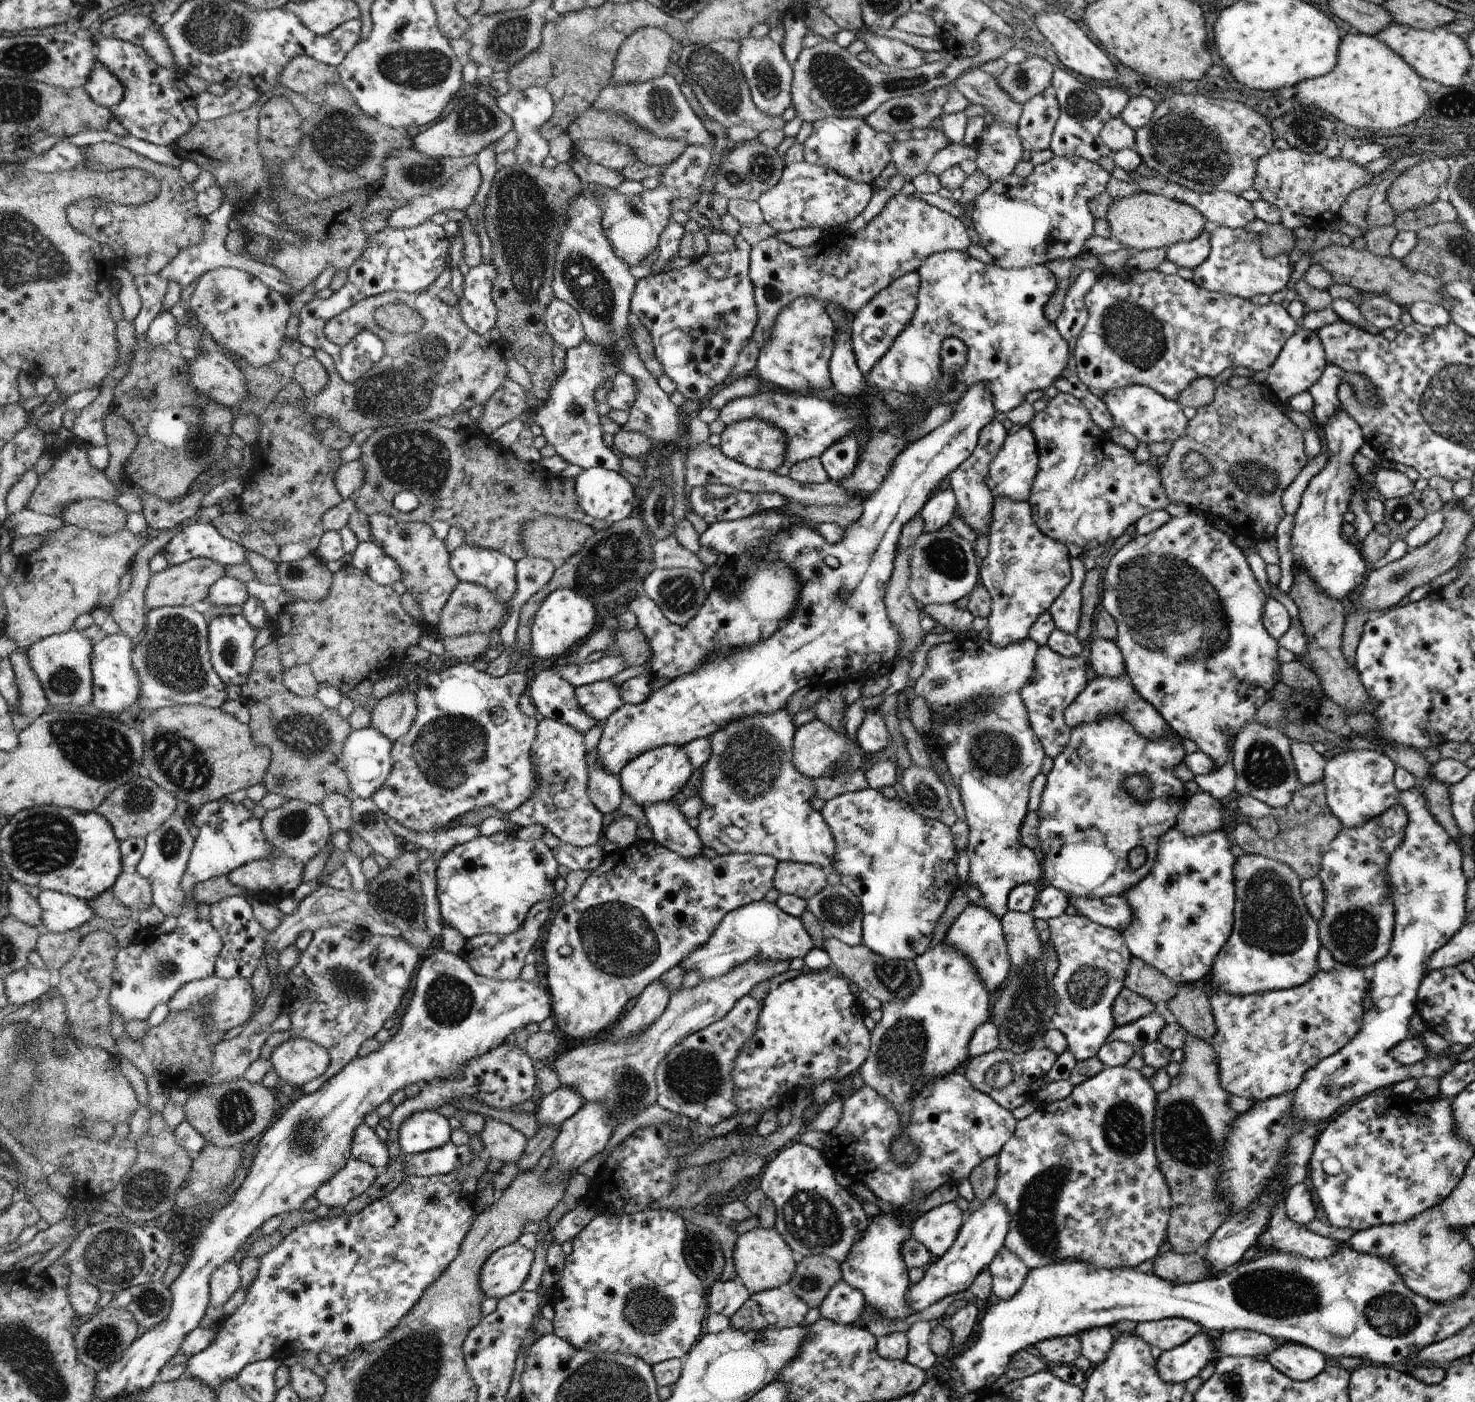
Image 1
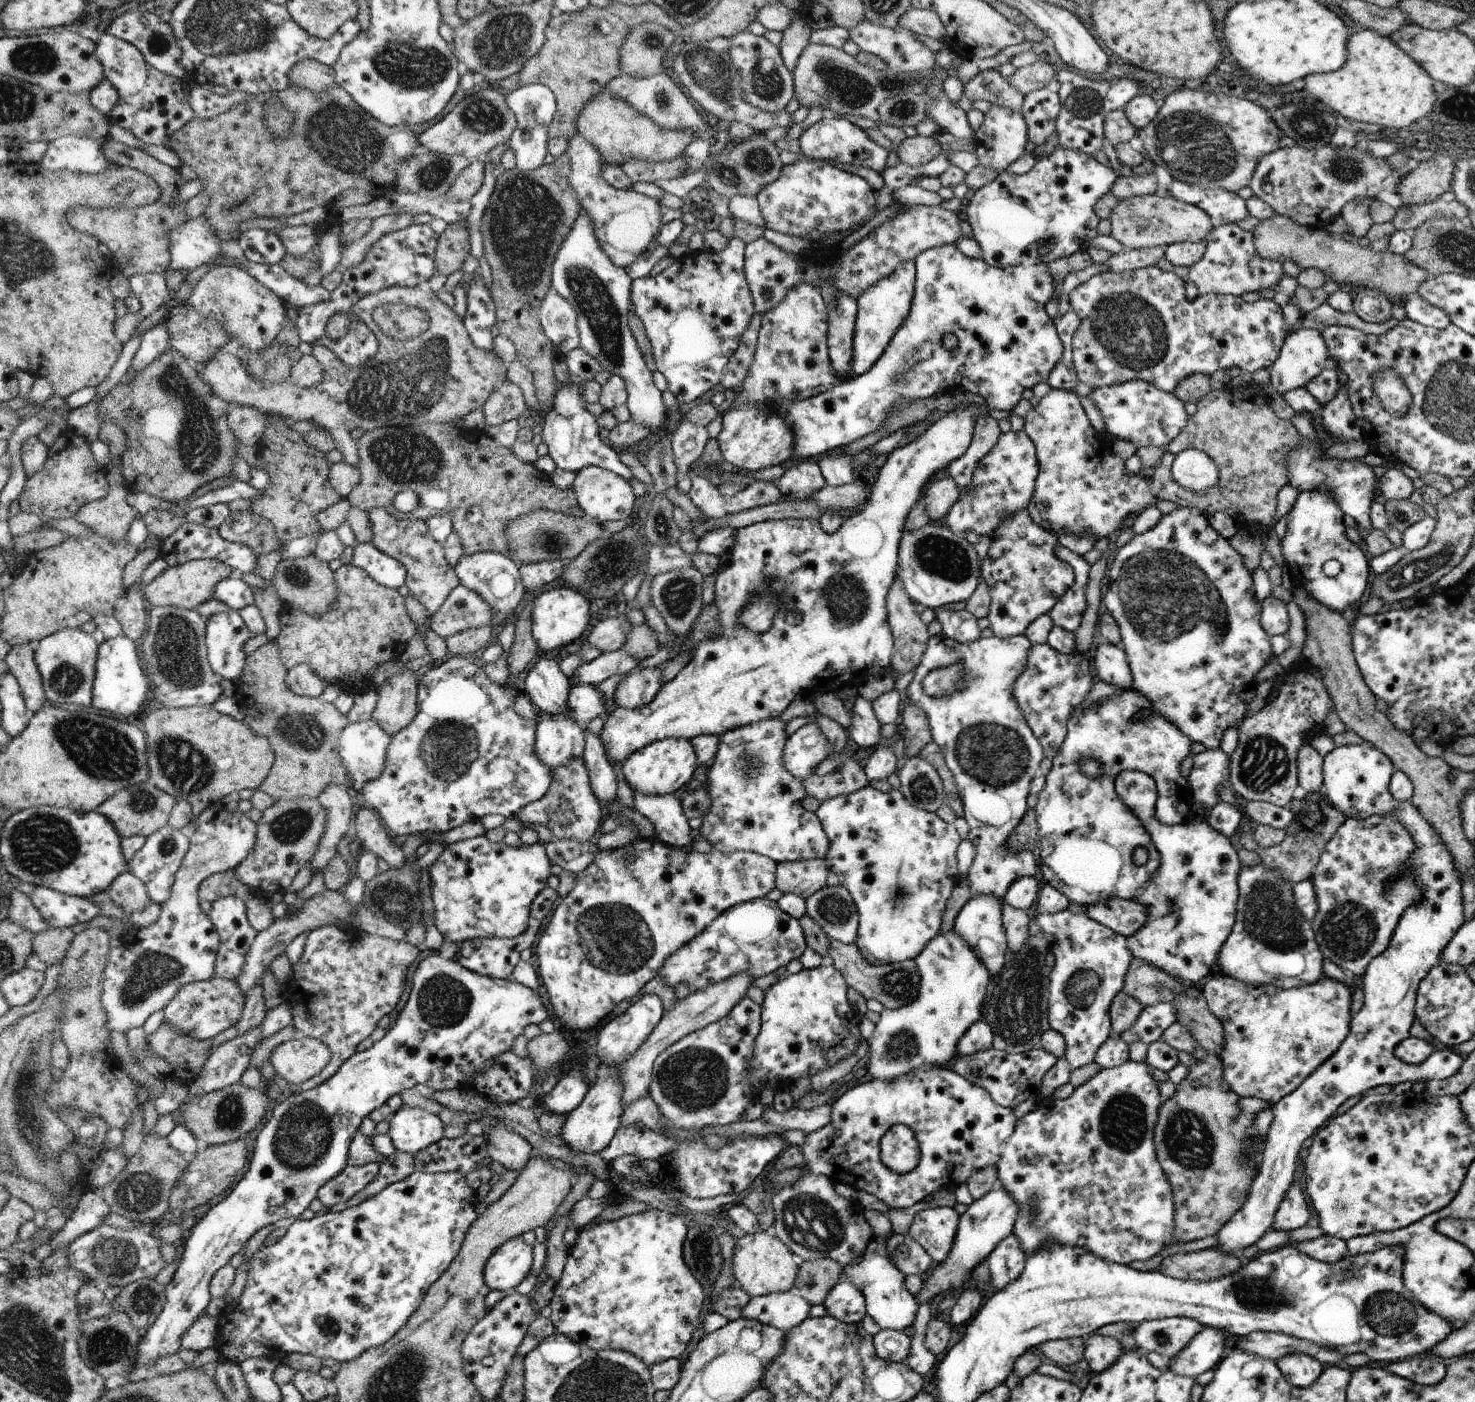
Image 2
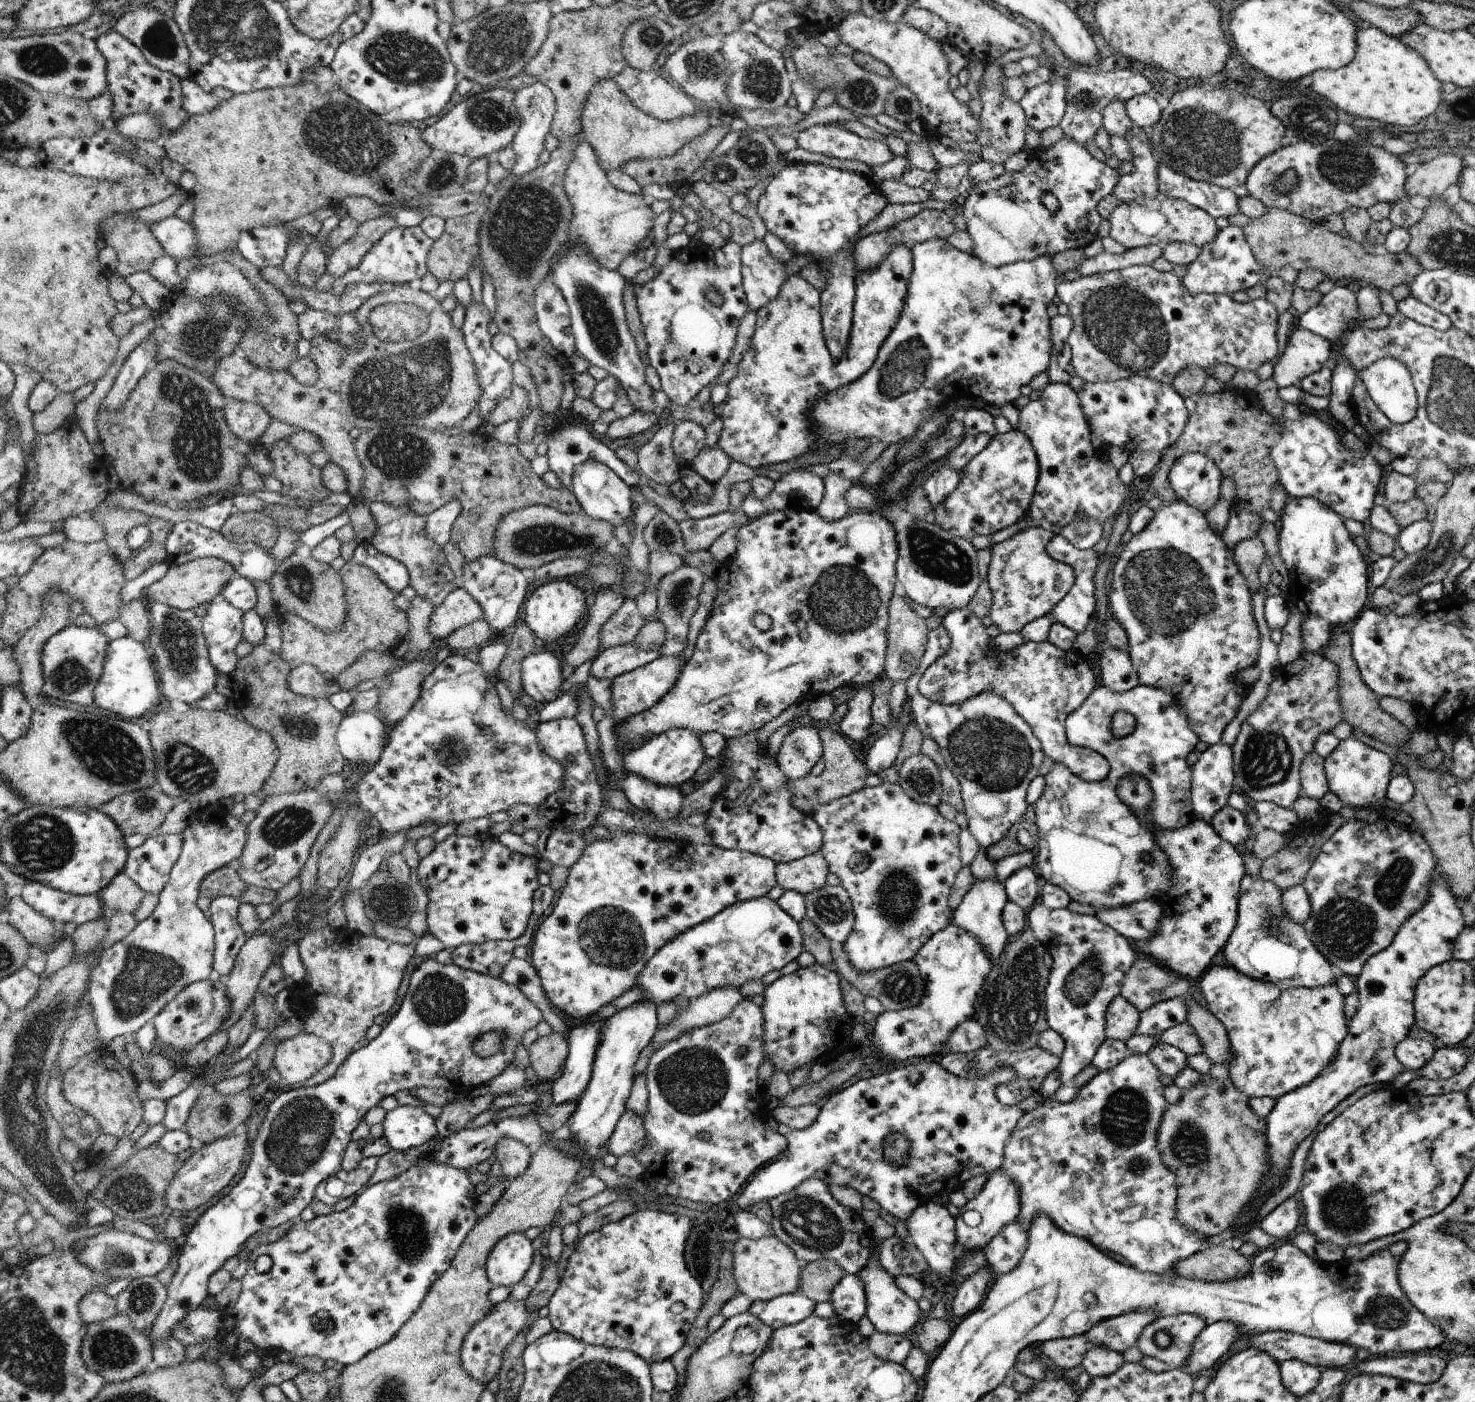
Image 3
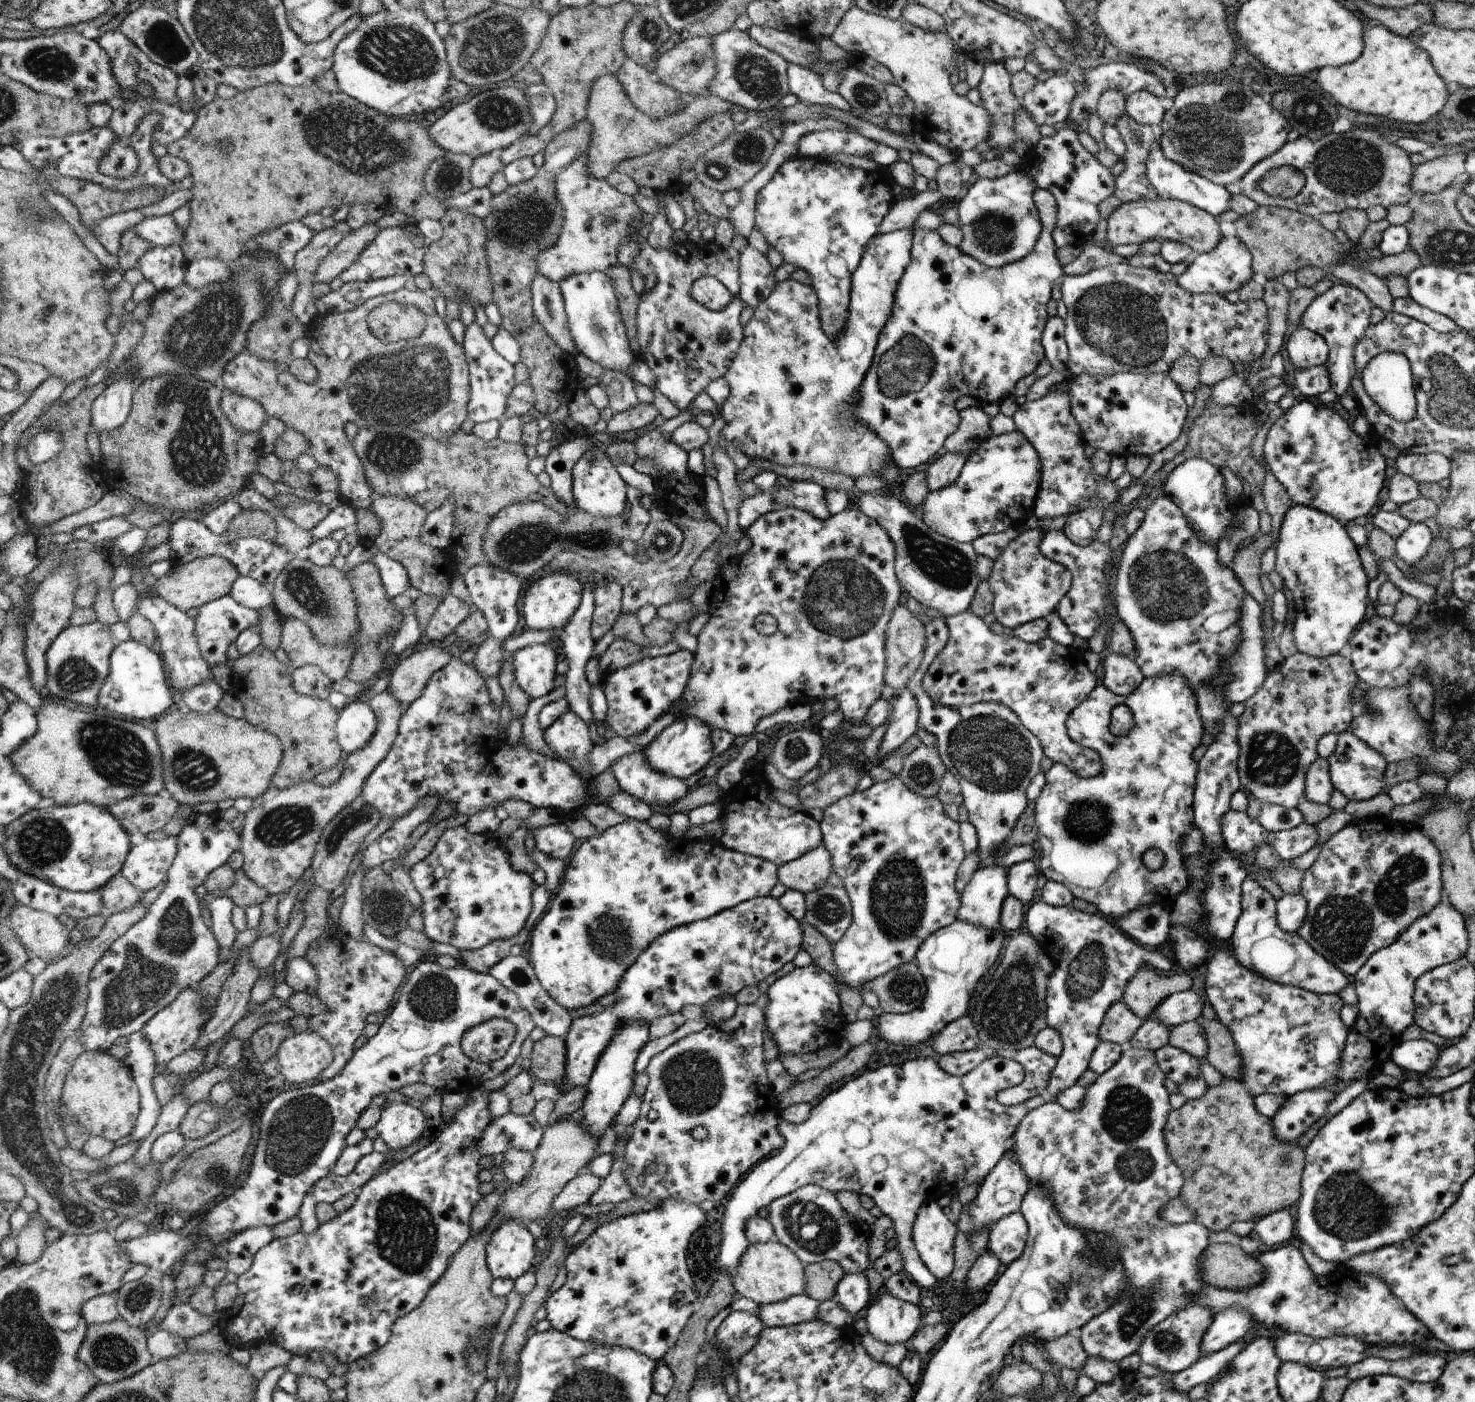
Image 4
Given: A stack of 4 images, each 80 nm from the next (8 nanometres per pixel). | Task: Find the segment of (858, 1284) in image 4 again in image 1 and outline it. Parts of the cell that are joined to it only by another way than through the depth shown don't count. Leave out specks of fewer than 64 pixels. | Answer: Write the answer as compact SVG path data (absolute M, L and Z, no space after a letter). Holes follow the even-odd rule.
M842 1280L835 1284L830 1294L819 1306L819 1310L822 1319L852 1325L859 1322L865 1306L866 1297L863 1292Z

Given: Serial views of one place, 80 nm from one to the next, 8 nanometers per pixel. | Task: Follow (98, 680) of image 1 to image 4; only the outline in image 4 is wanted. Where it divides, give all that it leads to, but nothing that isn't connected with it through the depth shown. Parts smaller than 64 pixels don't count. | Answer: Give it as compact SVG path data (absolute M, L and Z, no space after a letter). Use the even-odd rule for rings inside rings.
M134 639L120 643L111 658L111 675L100 693L100 706L118 712L128 720L148 720L164 715L172 704L172 688L164 676L162 656Z

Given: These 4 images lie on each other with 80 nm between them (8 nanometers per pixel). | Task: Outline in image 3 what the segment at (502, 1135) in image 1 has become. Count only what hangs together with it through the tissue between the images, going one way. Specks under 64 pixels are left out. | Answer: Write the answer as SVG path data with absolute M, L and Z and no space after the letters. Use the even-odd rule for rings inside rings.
M500 1138L500 1144L496 1144L494 1150L496 1161L502 1166L508 1181L524 1174L530 1165L532 1153L533 1150L527 1149L522 1142L516 1142L512 1138Z

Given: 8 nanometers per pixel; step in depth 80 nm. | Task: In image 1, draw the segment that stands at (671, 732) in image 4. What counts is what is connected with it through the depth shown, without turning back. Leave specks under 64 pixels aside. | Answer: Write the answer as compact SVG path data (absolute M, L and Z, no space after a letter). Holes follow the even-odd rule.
M669 745L648 751L628 763L619 779L623 794L626 794L640 808L647 809L658 803L670 802L671 798L680 792L680 788L688 782L693 769L690 757L683 748Z

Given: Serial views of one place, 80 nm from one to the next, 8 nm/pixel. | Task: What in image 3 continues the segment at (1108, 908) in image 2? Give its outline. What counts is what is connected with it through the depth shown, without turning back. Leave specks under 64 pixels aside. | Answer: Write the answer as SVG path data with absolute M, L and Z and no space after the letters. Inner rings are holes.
M1151 899L1136 902L1136 904L1132 905L1128 904L1128 906L1120 906L1116 910L1096 911L1095 916L1107 926L1114 928L1117 934L1124 936L1128 940L1138 942L1138 940L1150 940L1154 936L1154 932L1158 928L1158 922L1160 922L1163 914L1164 912L1159 902Z

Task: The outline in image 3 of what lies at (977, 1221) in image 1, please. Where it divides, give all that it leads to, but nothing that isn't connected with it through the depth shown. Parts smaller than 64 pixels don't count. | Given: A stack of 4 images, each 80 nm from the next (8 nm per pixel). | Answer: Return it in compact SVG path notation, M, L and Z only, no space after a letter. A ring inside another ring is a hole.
M1002 1167L995 1172L992 1172L984 1184L984 1188L980 1190L980 1194L974 1199L966 1202L966 1205L961 1209L961 1214L958 1216L958 1242L964 1250L985 1250L986 1244L994 1239L998 1232L1002 1232L1010 1222L1014 1222L1019 1217L1020 1208L1022 1207L1022 1198L1020 1197L1020 1186L1008 1178L1008 1172L1004 1172ZM973 1210L980 1214L980 1224L975 1228L971 1228L962 1220L962 1214L966 1211Z

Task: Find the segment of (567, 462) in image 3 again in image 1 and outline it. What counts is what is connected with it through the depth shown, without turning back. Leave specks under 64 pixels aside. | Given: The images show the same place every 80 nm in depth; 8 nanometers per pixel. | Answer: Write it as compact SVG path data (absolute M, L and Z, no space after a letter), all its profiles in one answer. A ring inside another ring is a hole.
M582 341L578 346L569 348L566 353L564 370L551 388L550 395L539 407L534 406L534 422L542 428L542 434L564 460L569 464L590 467L604 467L622 471L621 458L613 450L606 448L602 442L602 430L596 414L594 392L606 378L622 372L614 363L615 356L608 350L600 348L596 343Z

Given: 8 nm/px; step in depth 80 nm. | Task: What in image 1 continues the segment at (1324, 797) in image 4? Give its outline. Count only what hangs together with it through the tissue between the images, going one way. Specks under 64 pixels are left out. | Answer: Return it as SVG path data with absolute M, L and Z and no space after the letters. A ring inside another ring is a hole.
M1307 734L1300 740L1291 744L1296 774L1303 786L1323 780L1327 760L1311 745L1310 736Z

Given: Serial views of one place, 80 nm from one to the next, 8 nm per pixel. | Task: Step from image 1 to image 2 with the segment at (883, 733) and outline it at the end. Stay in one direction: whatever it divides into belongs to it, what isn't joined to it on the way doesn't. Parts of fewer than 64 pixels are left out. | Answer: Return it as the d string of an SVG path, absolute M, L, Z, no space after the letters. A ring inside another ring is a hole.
M862 696L856 697L854 702L852 720L846 728L849 738L858 746L865 748L876 747L884 740L880 735L881 723L875 716L875 710Z

